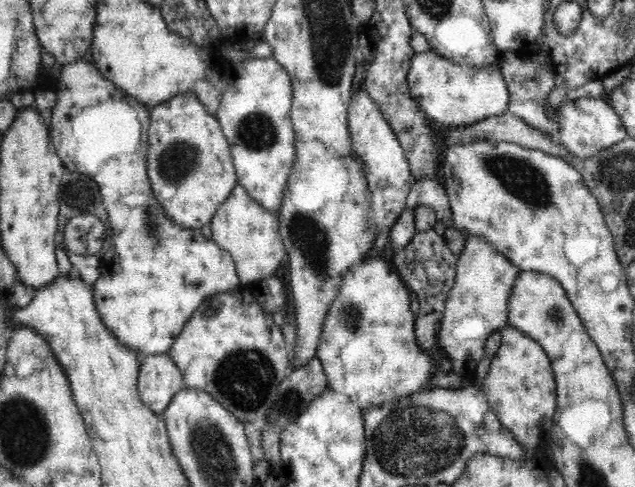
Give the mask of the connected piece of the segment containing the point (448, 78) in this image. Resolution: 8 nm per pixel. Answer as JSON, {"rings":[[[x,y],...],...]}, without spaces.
{"rings":[[[433,51],[415,53],[407,76],[411,97],[421,105],[428,118],[439,126],[459,127],[473,125],[490,116],[508,111],[509,88],[501,75],[501,57],[487,69],[457,65]]]}

